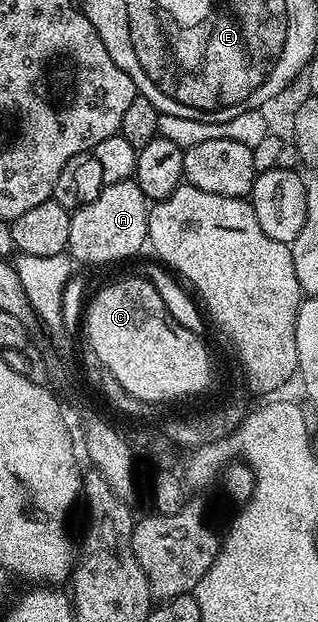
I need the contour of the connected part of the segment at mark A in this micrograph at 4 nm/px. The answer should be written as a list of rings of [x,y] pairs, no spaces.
[[[130,179],[105,185],[99,191],[99,199],[95,203],[87,203],[82,209],[74,209],[71,213],[71,235],[69,236],[68,254],[74,262],[86,261],[89,265],[105,265],[108,261],[121,261],[124,257],[133,257],[147,245],[149,236],[150,202],[146,201],[143,191],[136,180]]]

